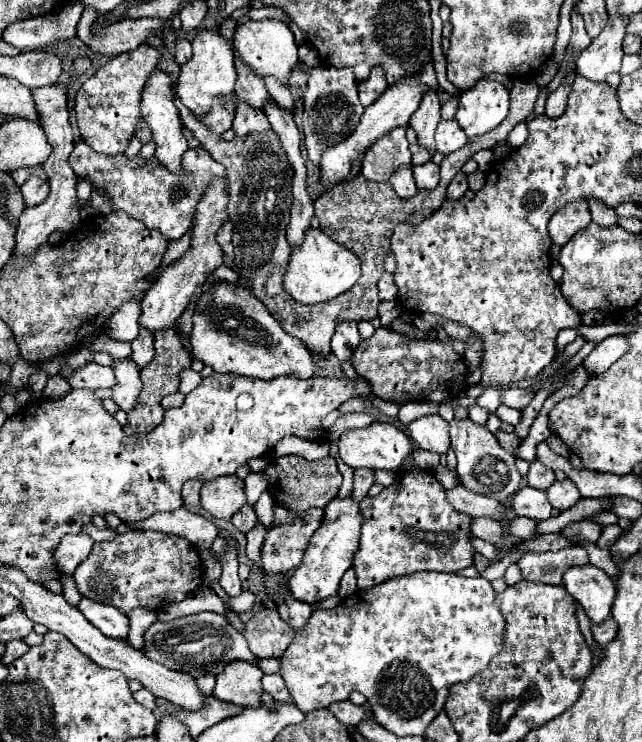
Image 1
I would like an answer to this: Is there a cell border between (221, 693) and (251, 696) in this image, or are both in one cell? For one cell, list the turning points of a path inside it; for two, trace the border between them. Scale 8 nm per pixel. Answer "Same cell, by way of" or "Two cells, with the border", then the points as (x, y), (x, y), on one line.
Same cell, by way of (236, 696)

